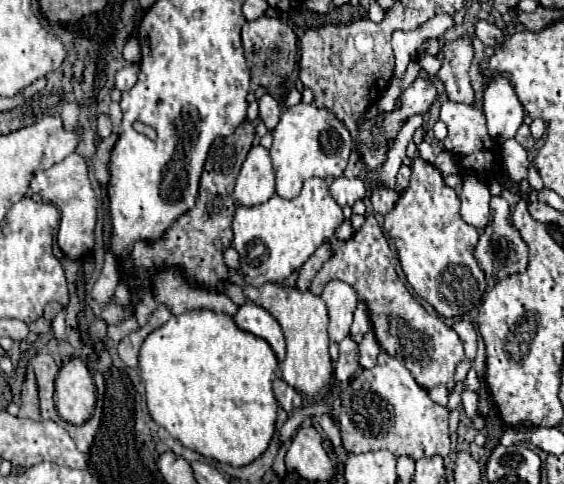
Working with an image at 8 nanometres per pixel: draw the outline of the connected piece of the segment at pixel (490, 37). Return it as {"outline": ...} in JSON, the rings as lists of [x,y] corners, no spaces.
{"outline":[[[478,22],[476,24],[476,36],[490,48],[496,48],[504,42],[502,30],[496,24],[490,24],[490,22]]]}

